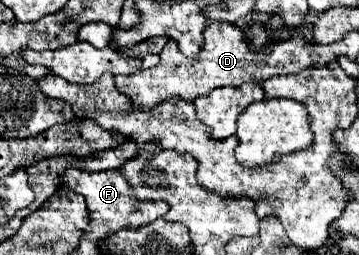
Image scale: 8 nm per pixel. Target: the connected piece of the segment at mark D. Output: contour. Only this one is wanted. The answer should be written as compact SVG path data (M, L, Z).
M209 21L203 34L205 39L203 49L193 57L183 55L177 43L169 39L163 49L163 59L157 67L147 71L137 71L137 75L131 77L123 77L123 75L115 77L119 91L121 93L125 91L125 95L131 97L135 107L147 111L157 103L169 99L171 95L179 95L185 101L193 101L201 95L209 95L215 87L225 87L225 85L237 87L241 83L251 83L251 81L261 83L265 79L271 79L273 75L293 75L309 67L323 67L327 65L327 61L337 59L333 47L315 45L305 41L303 37L291 37L275 45L269 45L259 53L253 53L241 29L223 21Z

